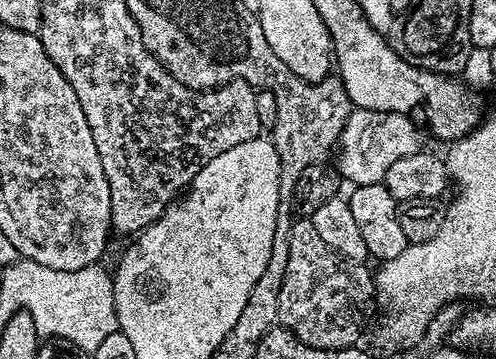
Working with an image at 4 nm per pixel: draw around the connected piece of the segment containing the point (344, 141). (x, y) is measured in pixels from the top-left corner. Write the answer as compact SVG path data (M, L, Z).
M352 109L349 120L345 120L345 128L339 137L337 147L337 158L339 154L339 162L337 161L337 169L344 183L351 182L352 187L364 186L365 184L377 184L382 182L385 172L389 172L390 166L401 160L401 156L413 156L420 153L419 146L419 130L415 127L416 119L414 117L398 114L397 112L373 112L372 110Z

